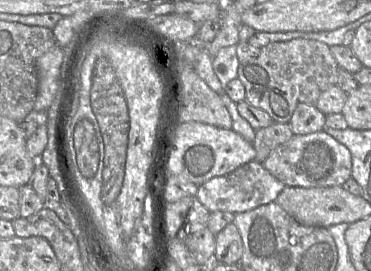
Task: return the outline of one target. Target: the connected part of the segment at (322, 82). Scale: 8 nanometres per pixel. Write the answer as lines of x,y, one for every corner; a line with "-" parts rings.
295,38
272,42
260,54
240,62
238,79
246,91
246,101
266,111
274,122
289,123
298,103
316,104
320,95
337,85
339,66
331,48
320,41

